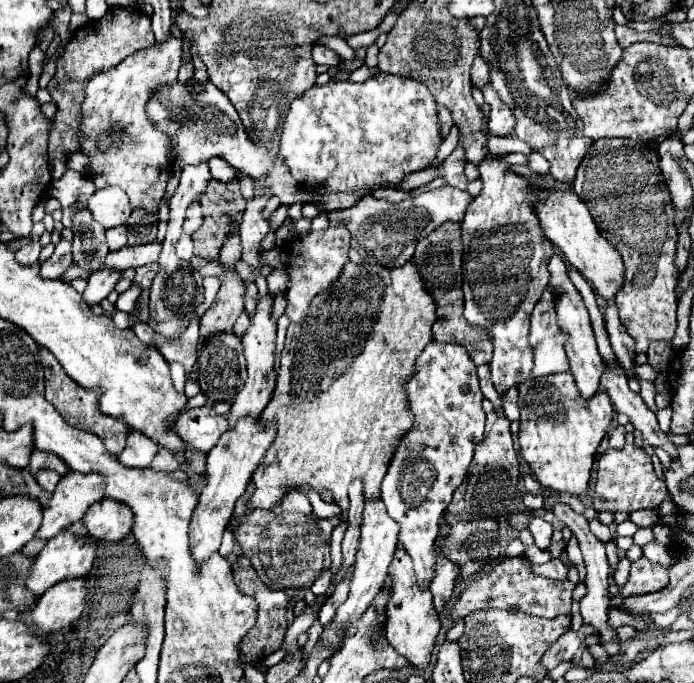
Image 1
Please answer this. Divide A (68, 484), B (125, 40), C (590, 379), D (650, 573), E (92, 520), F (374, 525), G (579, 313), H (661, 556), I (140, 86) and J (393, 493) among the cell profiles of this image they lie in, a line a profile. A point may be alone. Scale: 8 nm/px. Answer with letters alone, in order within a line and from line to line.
A
B
C G
D
E
F
H
I
J

